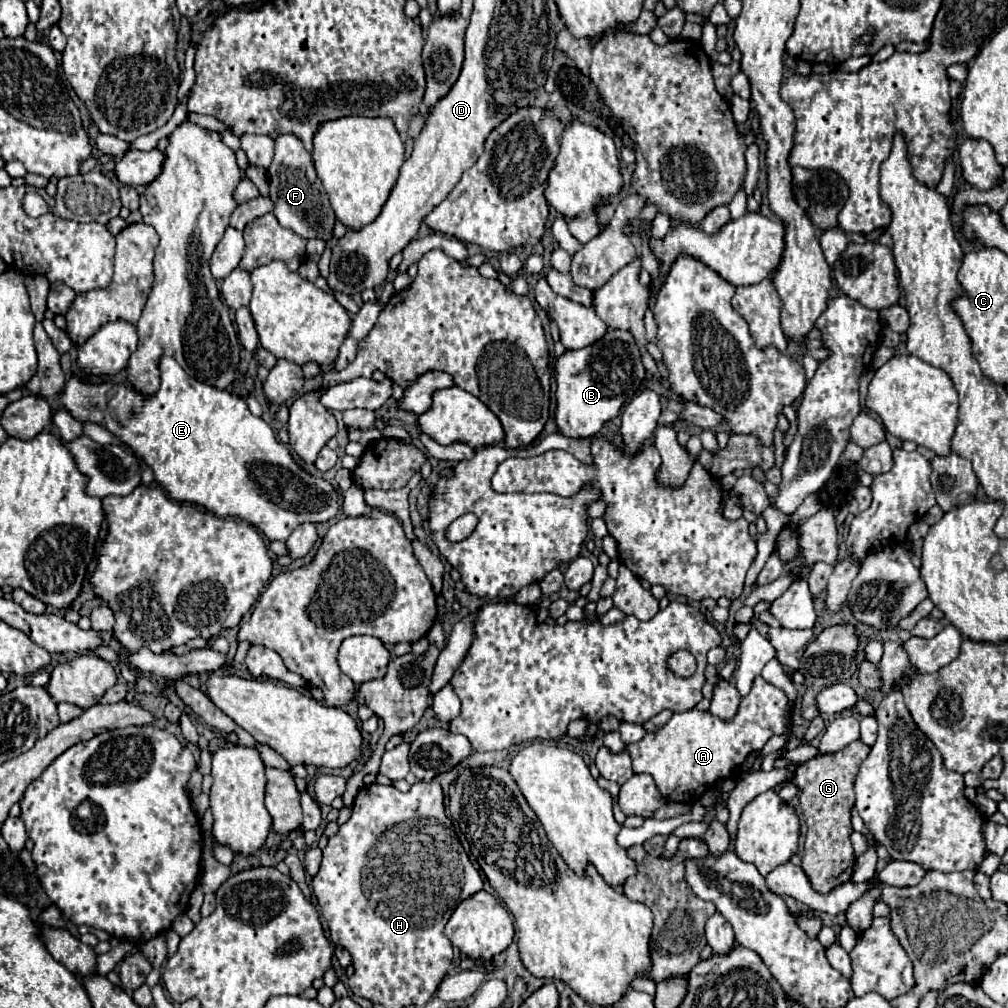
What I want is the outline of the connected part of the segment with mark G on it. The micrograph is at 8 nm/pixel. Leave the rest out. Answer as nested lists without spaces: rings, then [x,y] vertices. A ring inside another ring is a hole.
[[[853,741],[839,753],[817,755],[811,761],[797,765],[793,775],[783,783],[775,785],[773,791],[781,791],[787,783],[799,787],[799,805],[807,823],[805,837],[805,855],[803,855],[803,871],[815,893],[829,893],[835,887],[847,883],[855,869],[855,853],[849,841],[851,827],[851,809],[855,803],[853,781],[859,773],[859,765],[869,755],[869,747],[861,741]]]

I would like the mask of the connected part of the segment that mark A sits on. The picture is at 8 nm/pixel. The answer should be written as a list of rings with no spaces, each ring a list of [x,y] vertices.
[[[759,675],[755,677],[749,695],[741,699],[733,719],[717,719],[711,711],[699,709],[675,713],[659,731],[647,733],[637,743],[629,743],[627,751],[633,761],[633,771],[651,775],[667,801],[689,803],[723,779],[735,777],[747,757],[761,751],[771,737],[785,735],[793,729],[795,723],[789,715],[787,693]]]

